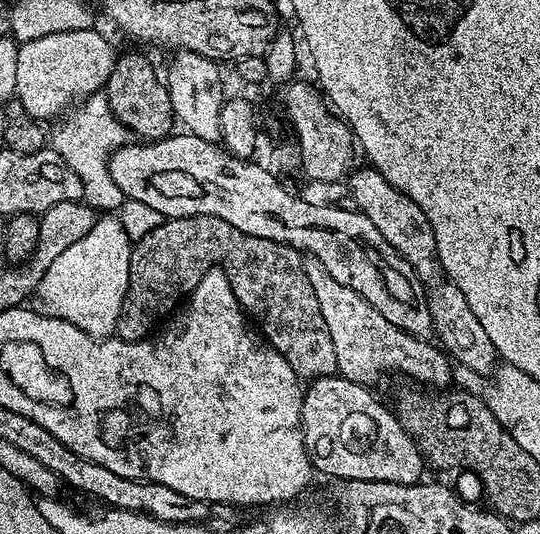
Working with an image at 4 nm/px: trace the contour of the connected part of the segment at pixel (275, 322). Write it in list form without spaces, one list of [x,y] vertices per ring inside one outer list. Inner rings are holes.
[[[193,214],[190,218],[165,220],[161,226],[132,243],[129,287],[117,321],[116,337],[122,342],[148,339],[158,325],[155,314],[159,306],[172,311],[182,299],[192,294],[209,270],[220,268],[227,276],[231,292],[235,292],[242,311],[255,326],[257,321],[256,329],[265,333],[264,341],[278,350],[287,364],[291,364],[298,379],[336,375],[335,344],[331,344],[327,324],[323,324],[323,312],[319,312],[319,300],[315,300],[306,267],[301,267],[301,258],[302,255],[292,246],[247,236],[239,232],[239,228],[231,228],[227,220],[215,216]]]

